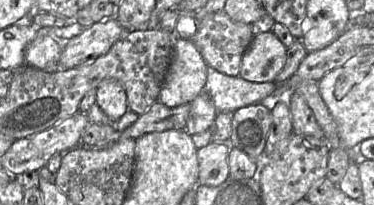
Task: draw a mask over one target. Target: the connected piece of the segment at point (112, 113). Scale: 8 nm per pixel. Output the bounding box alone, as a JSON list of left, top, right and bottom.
[96,78,129,123]

